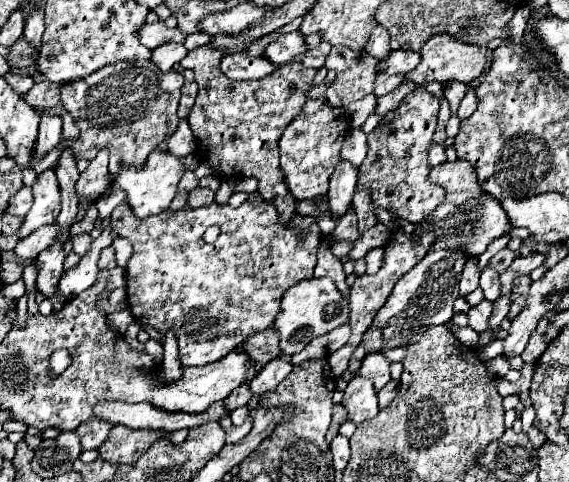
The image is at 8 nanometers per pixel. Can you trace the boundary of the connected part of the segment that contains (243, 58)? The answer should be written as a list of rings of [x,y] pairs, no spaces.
[[[237,52],[237,54],[225,54],[221,58],[221,70],[231,80],[257,80],[271,74],[275,66],[263,56]]]

